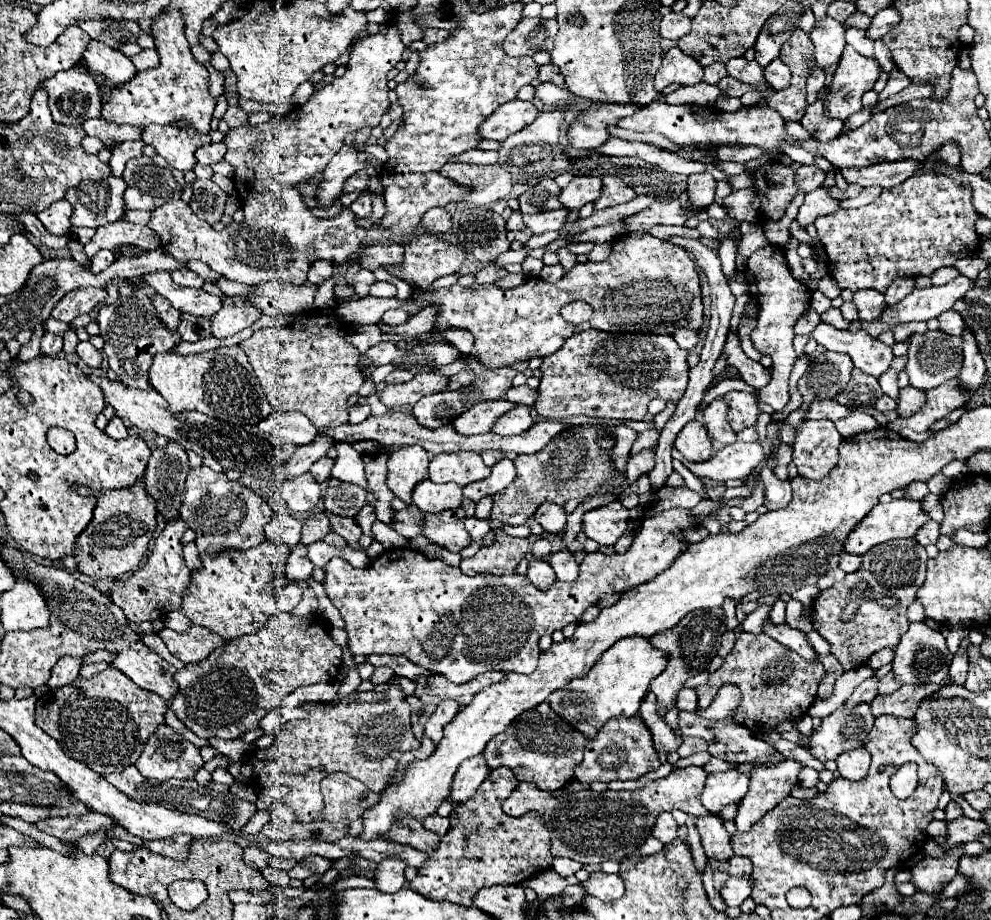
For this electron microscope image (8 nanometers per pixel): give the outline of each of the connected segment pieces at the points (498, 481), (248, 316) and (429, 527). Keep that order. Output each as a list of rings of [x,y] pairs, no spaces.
[[[502,458],[500,462],[496,462],[496,464],[492,466],[490,478],[480,480],[480,482],[474,482],[474,484],[462,488],[462,494],[464,494],[464,498],[478,502],[482,496],[496,494],[496,492],[504,490],[508,484],[512,484],[514,478],[516,478],[514,462],[512,462],[510,458]]]
[[[222,296],[222,310],[212,318],[212,334],[218,338],[228,338],[248,326],[252,326],[262,316],[250,300],[240,296]]]
[[[426,522],[424,536],[430,538],[434,544],[448,548],[450,552],[460,552],[464,546],[472,542],[470,534],[462,524],[446,524],[446,522]]]

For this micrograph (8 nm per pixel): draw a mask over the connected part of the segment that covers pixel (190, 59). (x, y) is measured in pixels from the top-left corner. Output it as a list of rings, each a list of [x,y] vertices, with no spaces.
[[[162,14],[154,20],[154,38],[160,44],[160,66],[138,72],[126,86],[120,86],[118,92],[110,92],[102,100],[102,118],[116,124],[172,124],[186,120],[198,132],[210,132],[210,120],[214,114],[216,100],[210,94],[208,70],[198,64],[186,46],[182,34],[182,18],[178,14]]]

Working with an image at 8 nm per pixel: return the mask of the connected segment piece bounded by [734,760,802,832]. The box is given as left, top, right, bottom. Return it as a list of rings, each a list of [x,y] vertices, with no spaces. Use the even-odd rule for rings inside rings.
[[[784,760],[774,766],[754,766],[750,774],[750,790],[740,802],[738,816],[734,820],[740,832],[748,832],[766,812],[770,812],[782,798],[786,798],[792,786],[798,782],[800,764]]]

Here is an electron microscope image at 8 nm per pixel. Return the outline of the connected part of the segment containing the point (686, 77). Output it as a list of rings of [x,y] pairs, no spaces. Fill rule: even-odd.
[[[678,46],[670,48],[662,58],[662,64],[654,78],[654,86],[658,92],[662,92],[672,82],[682,86],[702,82],[702,66],[692,56],[686,56]]]

